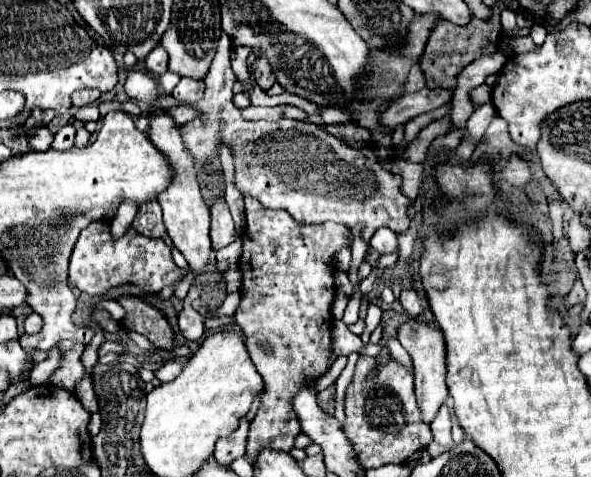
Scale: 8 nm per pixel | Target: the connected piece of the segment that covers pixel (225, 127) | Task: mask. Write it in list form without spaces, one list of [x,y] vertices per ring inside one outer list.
[[[222,32],[213,66],[205,76],[205,96],[195,104],[187,104],[195,108],[197,118],[181,126],[185,150],[193,156],[193,168],[199,178],[205,178],[207,190],[223,192],[223,174],[215,174],[211,166],[219,164],[219,148],[225,140],[225,146],[233,152],[235,188],[243,196],[249,194],[261,202],[263,208],[287,210],[299,224],[339,222],[349,230],[361,226],[365,242],[379,228],[389,228],[395,234],[407,232],[411,226],[411,200],[401,192],[403,178],[383,168],[373,146],[347,146],[329,134],[325,126],[313,122],[281,118],[267,122],[265,130],[259,132],[241,118],[239,108],[231,102],[231,88],[237,80],[231,70],[231,45],[229,36]]]

